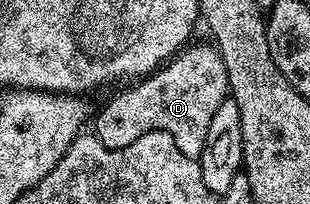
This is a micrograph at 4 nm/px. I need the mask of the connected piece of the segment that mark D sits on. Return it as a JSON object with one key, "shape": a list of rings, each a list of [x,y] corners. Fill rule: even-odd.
{"shape":[[[189,43],[176,55],[169,58],[156,71],[148,74],[144,79],[138,80],[130,89],[122,91],[118,97],[113,97],[101,110],[96,110],[97,129],[95,135],[108,149],[122,149],[131,147],[135,139],[152,133],[169,133],[179,143],[179,151],[183,155],[194,159],[200,158],[203,151],[203,143],[207,143],[207,127],[211,127],[211,118],[219,109],[219,103],[223,103],[229,97],[229,80],[227,79],[227,67],[223,67],[223,59],[219,51],[212,44],[193,45]]]}

